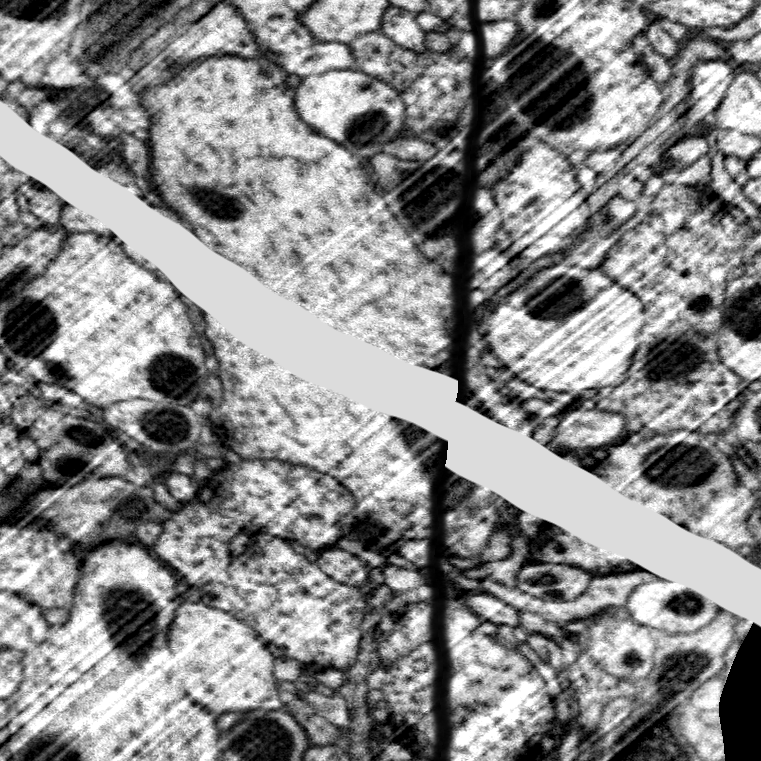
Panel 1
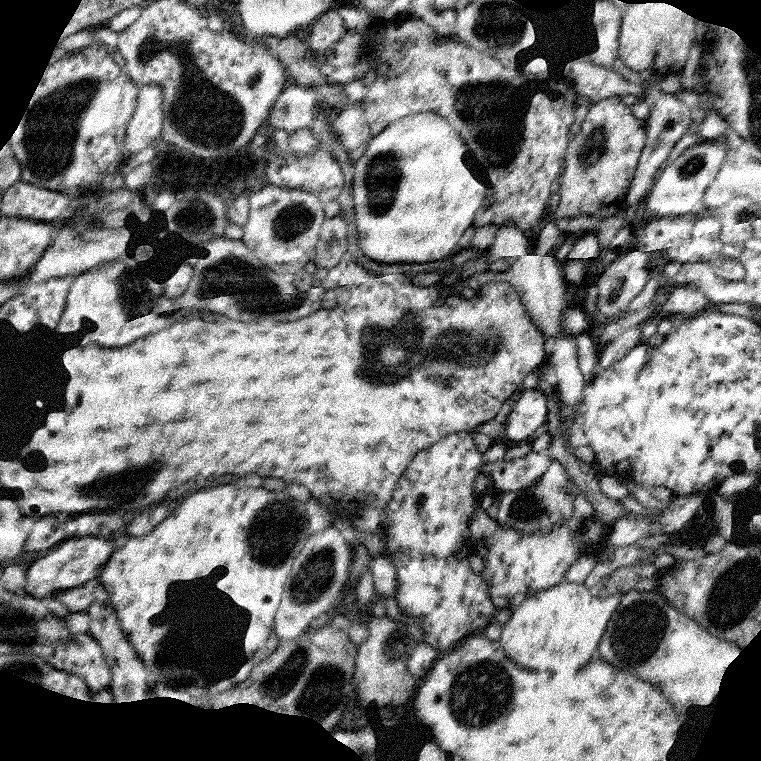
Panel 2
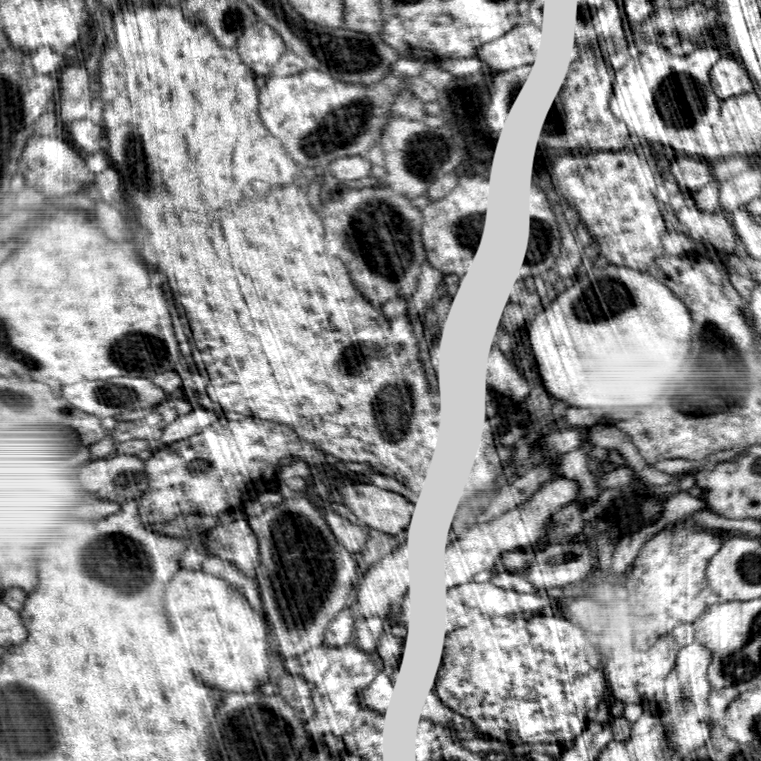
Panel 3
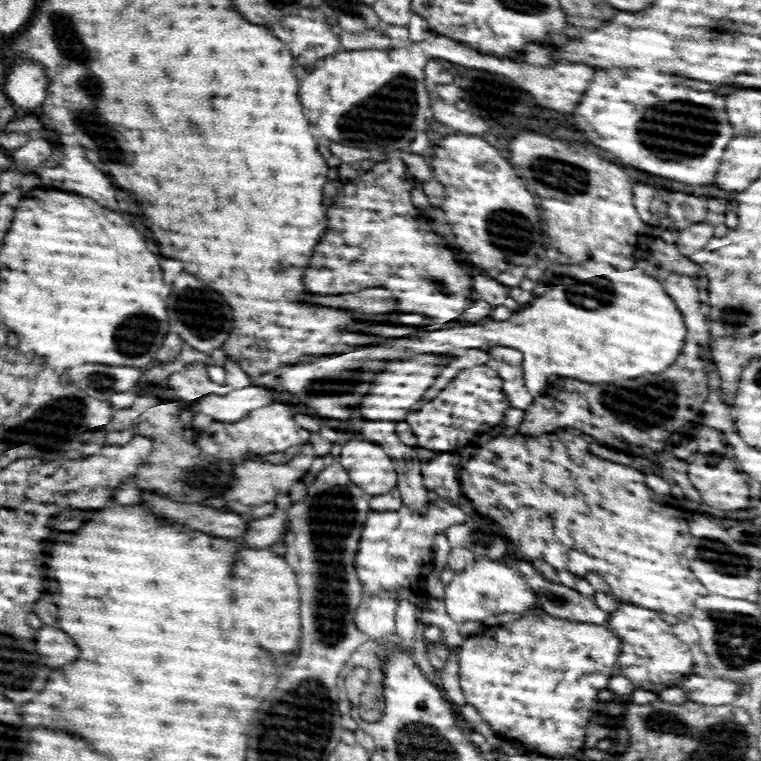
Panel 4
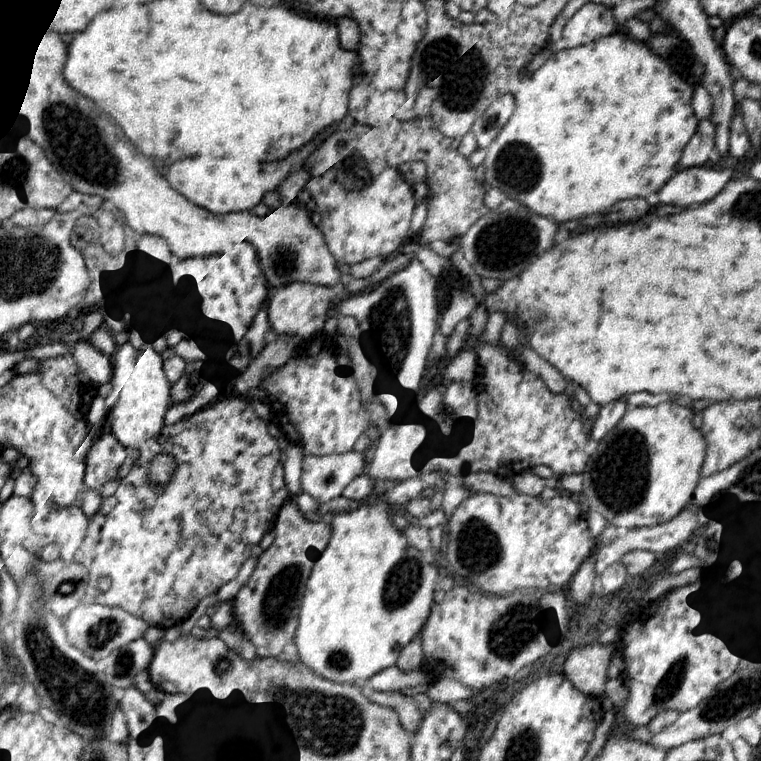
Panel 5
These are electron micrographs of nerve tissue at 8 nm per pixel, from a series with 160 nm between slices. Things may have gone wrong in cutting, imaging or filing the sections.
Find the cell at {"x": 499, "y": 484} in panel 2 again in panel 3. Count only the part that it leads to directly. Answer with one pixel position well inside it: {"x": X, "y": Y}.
{"x": 351, "y": 536}

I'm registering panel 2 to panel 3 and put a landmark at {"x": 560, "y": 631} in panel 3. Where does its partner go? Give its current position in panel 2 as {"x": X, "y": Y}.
{"x": 679, "y": 334}

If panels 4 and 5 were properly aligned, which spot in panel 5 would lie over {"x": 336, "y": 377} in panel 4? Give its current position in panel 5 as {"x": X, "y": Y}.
{"x": 395, "y": 314}

